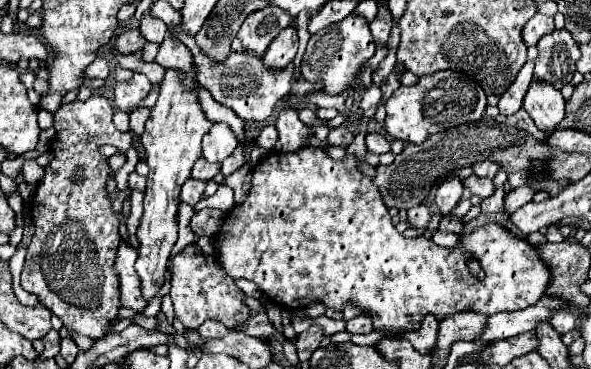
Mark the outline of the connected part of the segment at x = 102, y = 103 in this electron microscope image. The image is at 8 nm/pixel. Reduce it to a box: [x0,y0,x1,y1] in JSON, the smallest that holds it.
[22,96,134,340]

